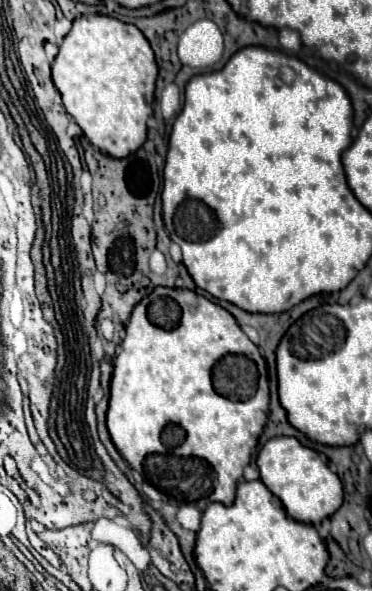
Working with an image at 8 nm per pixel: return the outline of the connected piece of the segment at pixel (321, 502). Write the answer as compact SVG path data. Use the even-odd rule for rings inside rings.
M293 437L269 439L257 455L257 467L265 487L281 501L287 515L299 523L317 527L323 519L331 517L343 503L343 485L339 477L329 469L319 453L303 447Z

